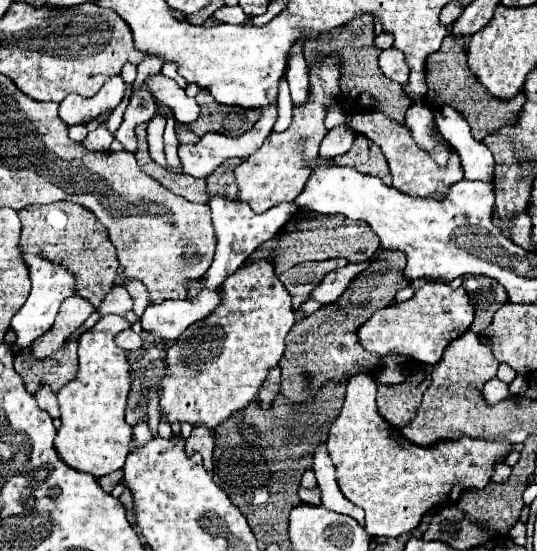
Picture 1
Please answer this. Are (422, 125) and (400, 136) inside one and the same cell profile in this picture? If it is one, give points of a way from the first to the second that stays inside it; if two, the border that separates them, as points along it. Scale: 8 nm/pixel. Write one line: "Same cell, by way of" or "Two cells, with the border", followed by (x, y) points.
Two cells, with the border (404, 124), (410, 130), (415, 142), (422, 149), (427, 150), (439, 166), (447, 165), (452, 151)

